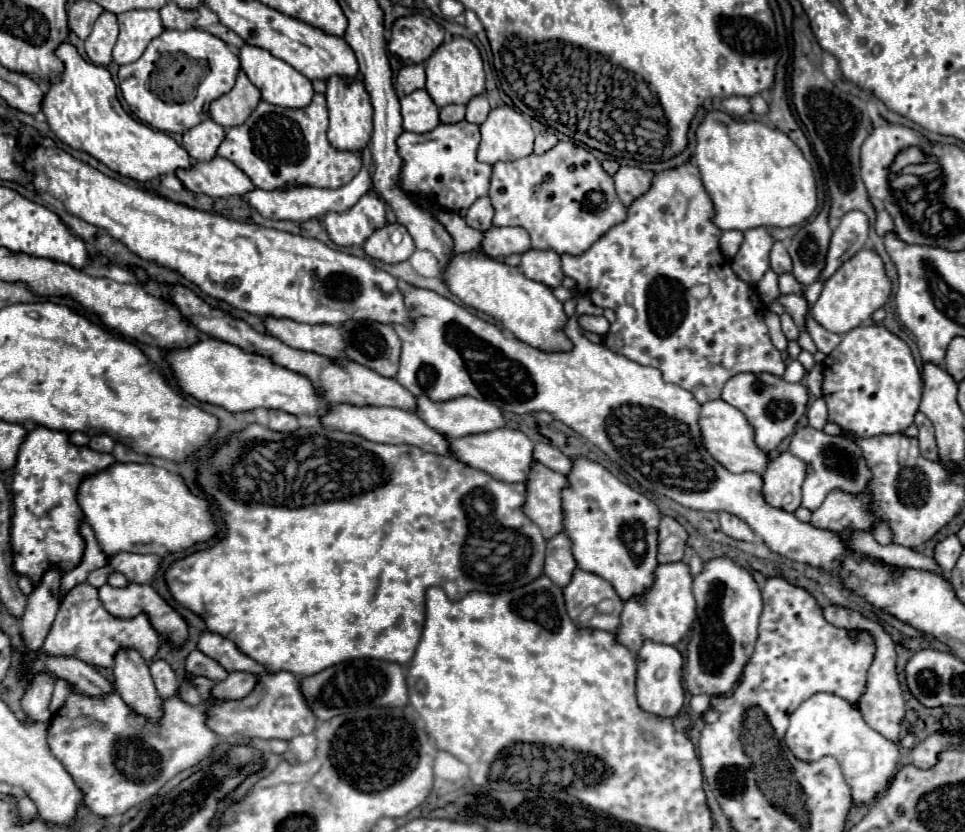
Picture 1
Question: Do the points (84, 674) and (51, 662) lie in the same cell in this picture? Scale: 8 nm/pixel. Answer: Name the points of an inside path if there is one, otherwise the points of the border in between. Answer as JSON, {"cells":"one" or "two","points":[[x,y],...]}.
{"cells":"one","points":[[69,665]]}

